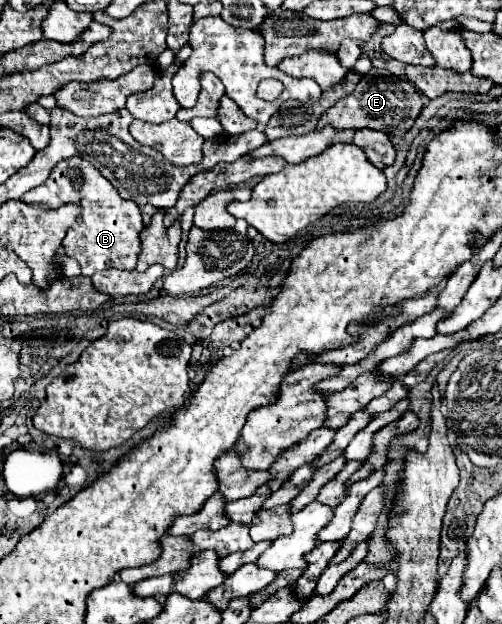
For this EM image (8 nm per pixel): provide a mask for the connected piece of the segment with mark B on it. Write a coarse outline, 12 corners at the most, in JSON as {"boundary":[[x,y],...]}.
{"boundary":[[58,162],[22,196],[84,208],[66,232],[82,276],[136,268],[140,208],[90,162]]}

